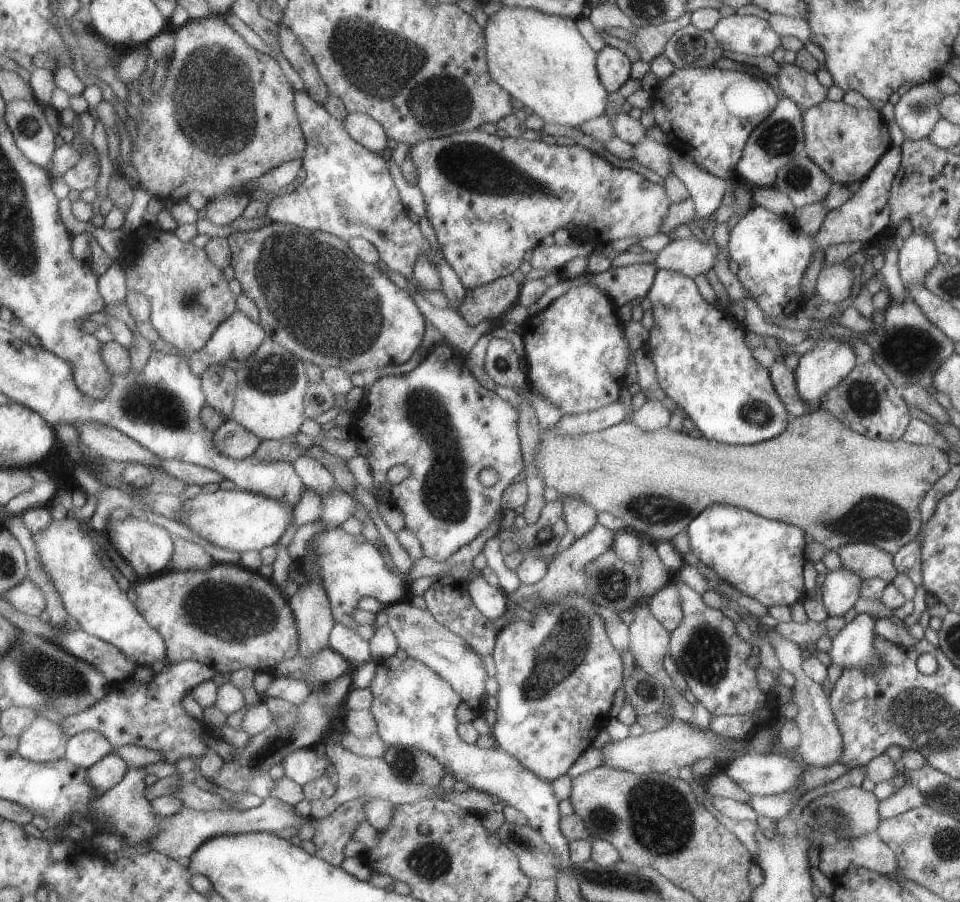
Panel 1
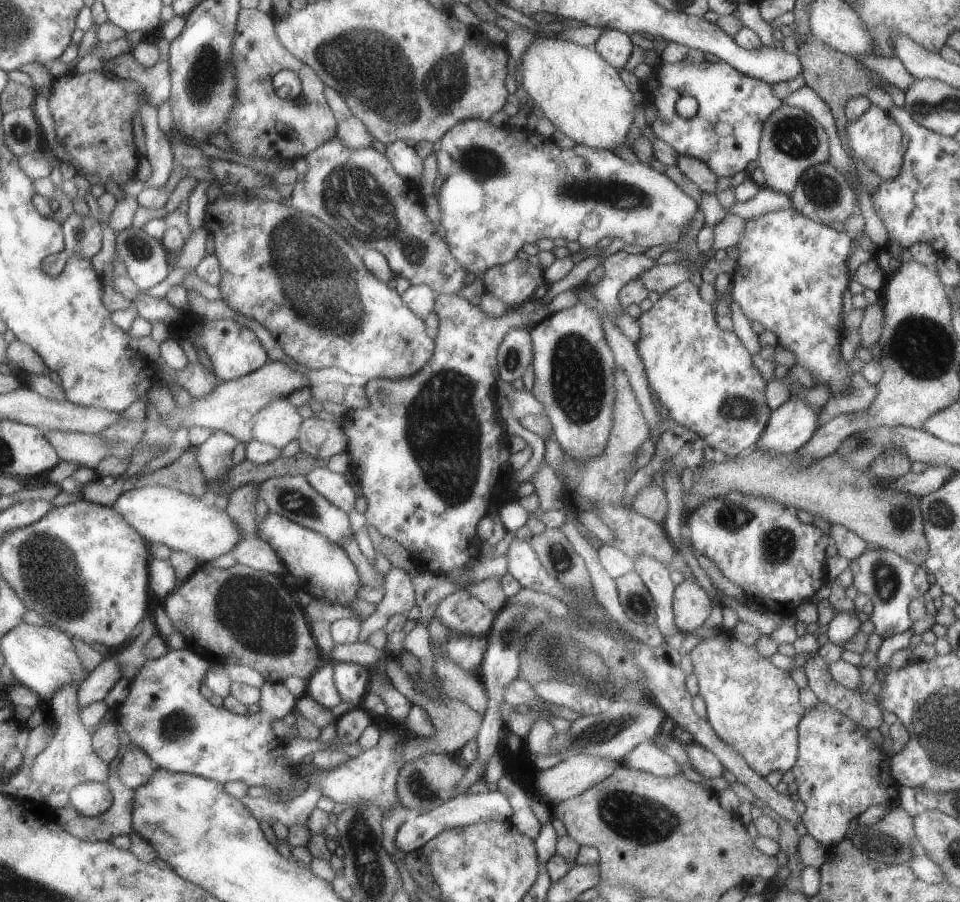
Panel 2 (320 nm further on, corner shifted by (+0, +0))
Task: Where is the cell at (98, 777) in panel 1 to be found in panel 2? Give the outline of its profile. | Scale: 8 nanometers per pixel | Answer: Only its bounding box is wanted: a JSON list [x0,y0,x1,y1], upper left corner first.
[70,783,114,817]

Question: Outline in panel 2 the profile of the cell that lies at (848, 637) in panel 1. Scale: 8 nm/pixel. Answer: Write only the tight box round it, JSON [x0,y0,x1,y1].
[848,545,932,640]

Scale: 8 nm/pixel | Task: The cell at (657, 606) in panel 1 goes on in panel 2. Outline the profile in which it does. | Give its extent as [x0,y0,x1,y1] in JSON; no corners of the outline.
[672,579,711,633]

